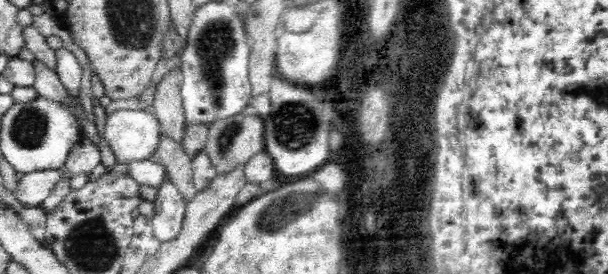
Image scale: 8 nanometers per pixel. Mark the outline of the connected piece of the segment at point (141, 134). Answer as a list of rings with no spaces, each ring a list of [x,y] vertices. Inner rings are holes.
[[[122,109],[112,112],[107,118],[104,127],[104,137],[107,146],[115,153],[116,162],[129,164],[150,159],[156,154],[157,146],[161,142],[161,127],[156,115],[151,110]]]

